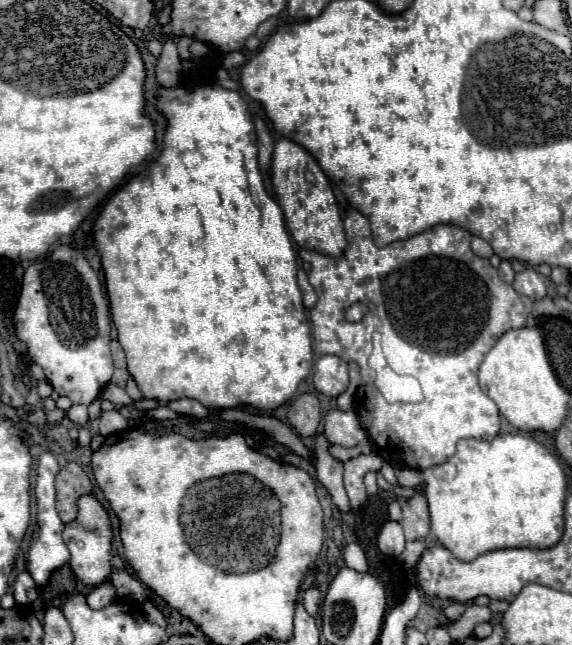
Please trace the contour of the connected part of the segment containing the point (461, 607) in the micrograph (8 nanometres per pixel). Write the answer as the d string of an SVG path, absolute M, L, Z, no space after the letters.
M452 602L450 606L444 608L444 616L446 616L448 622L456 622L456 620L464 614L464 610L466 610L466 604L462 604L462 602Z

